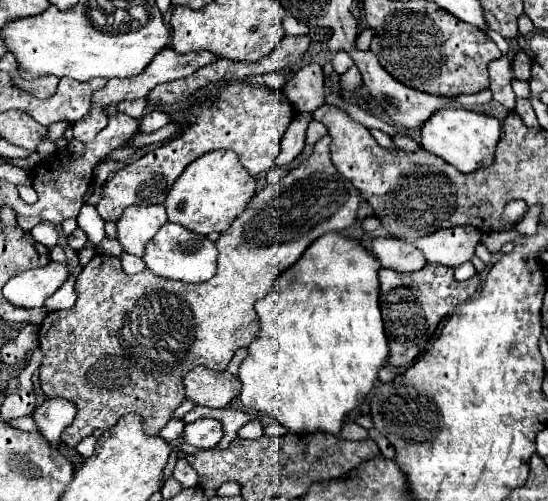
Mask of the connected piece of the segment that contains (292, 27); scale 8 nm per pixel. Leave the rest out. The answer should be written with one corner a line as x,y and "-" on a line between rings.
286,16
284,18
284,30
286,30
286,34
308,34
310,32
310,28
306,24
298,22
292,16

